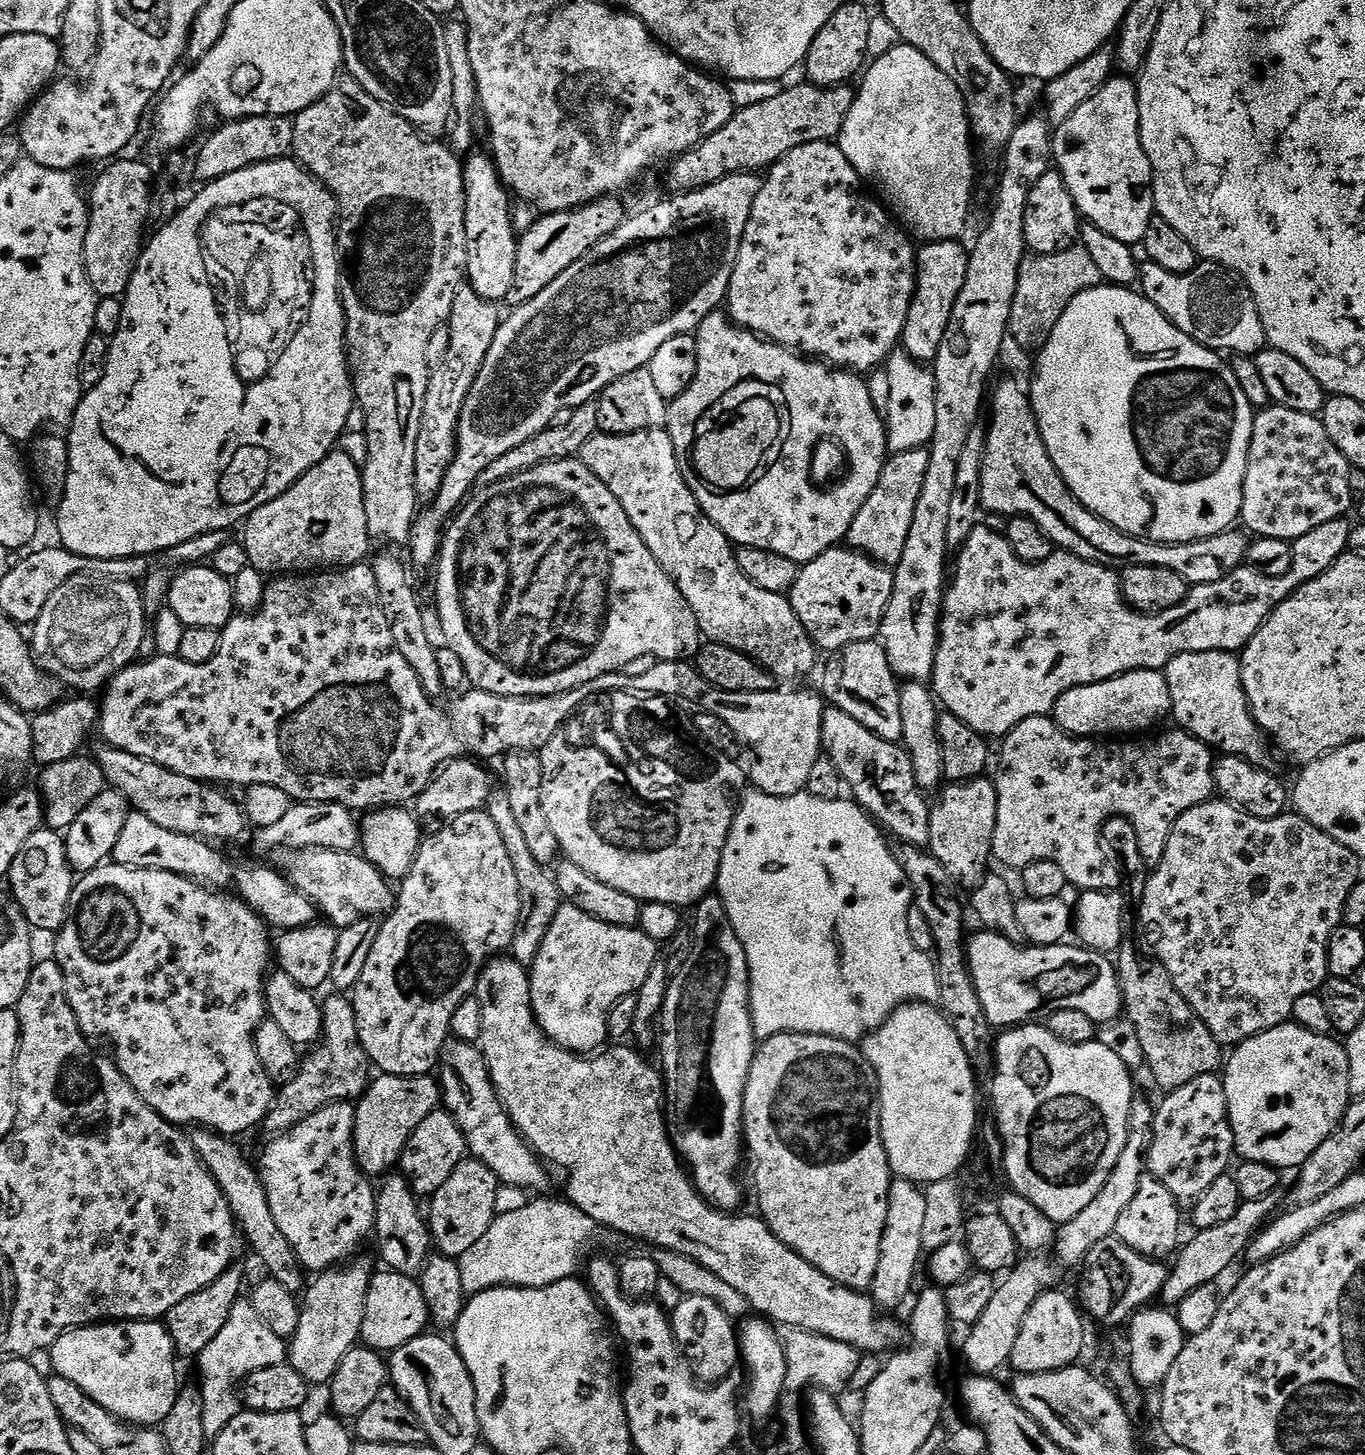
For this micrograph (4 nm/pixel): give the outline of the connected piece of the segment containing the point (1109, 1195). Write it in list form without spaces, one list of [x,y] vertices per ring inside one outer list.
[[[1140,1098],[1133,1099],[1130,1106],[1130,1118],[1128,1119],[1128,1141],[1098,1198],[1078,1214],[1070,1222],[1059,1225],[1056,1230],[1056,1243],[1054,1253],[1056,1252],[1056,1264],[1060,1268],[1079,1269],[1084,1263],[1086,1254],[1102,1242],[1102,1238],[1115,1236],[1118,1218],[1122,1218],[1126,1206],[1130,1206],[1130,1201],[1134,1194],[1138,1194],[1138,1182],[1146,1174],[1146,1157],[1148,1155],[1148,1145],[1152,1142],[1152,1118],[1154,1115],[1153,1105],[1148,1105],[1146,1101]]]

